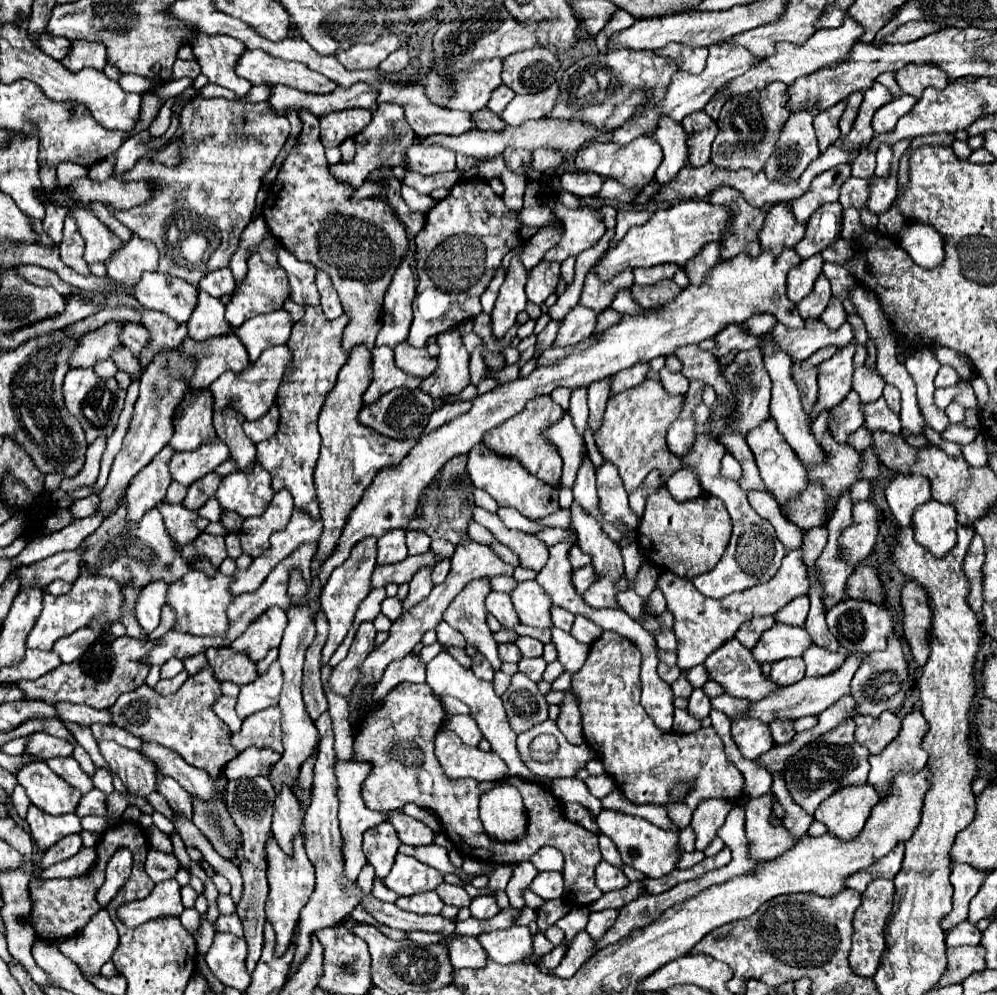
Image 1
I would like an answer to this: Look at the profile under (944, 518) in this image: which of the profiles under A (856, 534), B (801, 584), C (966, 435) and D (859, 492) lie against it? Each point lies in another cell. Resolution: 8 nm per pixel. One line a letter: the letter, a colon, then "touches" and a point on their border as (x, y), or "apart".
A: apart
B: apart
C: apart
D: apart

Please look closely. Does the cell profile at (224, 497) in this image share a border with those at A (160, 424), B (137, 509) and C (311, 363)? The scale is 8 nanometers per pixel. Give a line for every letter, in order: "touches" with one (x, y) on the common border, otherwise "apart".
A: apart
B: apart
C: touches (268, 473)

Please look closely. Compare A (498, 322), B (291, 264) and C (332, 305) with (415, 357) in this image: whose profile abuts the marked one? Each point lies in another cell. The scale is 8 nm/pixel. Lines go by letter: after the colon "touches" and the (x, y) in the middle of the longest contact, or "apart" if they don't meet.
A: apart
B: apart
C: apart

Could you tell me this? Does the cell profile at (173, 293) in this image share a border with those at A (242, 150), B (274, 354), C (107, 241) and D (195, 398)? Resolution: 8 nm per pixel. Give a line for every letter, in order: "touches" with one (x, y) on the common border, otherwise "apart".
A: touches (177, 277)
B: apart
C: apart
D: apart

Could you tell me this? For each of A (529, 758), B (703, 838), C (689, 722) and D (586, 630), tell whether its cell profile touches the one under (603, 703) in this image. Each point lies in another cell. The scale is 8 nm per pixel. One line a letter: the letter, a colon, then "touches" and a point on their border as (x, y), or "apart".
A: touches (592, 749)
B: touches (709, 799)
C: touches (686, 733)
D: touches (596, 639)

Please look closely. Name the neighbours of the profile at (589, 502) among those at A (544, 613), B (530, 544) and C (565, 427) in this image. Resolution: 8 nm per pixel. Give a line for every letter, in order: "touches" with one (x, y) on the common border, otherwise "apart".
A: apart
B: apart
C: touches (577, 469)

